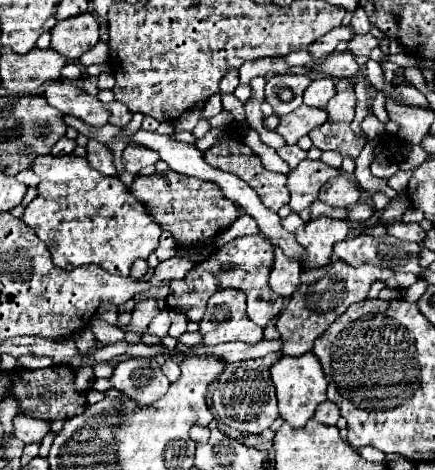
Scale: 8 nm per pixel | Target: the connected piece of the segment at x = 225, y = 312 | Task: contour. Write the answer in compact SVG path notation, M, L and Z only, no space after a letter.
M232 288L216 292L210 298L200 334L204 336L202 346L214 346L222 342L256 344L264 336L262 328L256 326L246 314L244 292Z

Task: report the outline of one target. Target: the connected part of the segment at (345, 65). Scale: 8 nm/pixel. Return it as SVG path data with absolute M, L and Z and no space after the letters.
M344 52L344 54L330 54L322 64L314 66L316 70L322 70L324 74L328 76L336 76L336 78L342 78L342 76L354 76L356 72L360 72L360 64L356 62L356 56L350 54L350 52Z

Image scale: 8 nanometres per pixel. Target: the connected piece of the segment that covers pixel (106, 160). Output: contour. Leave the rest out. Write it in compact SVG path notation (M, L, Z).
M88 140L86 144L86 160L90 162L90 166L106 176L116 176L116 168L112 162L112 152L104 146L98 144L98 140Z

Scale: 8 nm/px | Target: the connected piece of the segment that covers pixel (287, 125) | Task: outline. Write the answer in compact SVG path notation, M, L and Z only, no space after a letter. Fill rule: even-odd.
M302 104L294 112L280 116L276 132L286 140L286 144L296 144L304 134L318 128L322 122L326 122L326 110Z

